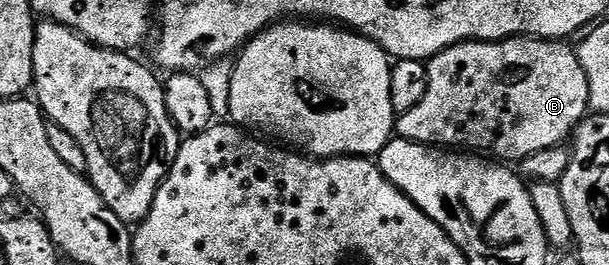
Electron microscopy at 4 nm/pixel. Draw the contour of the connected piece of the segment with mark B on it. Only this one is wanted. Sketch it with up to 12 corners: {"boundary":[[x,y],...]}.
{"boundary":[[563,40],[459,42],[395,134],[517,164],[589,114]]}

